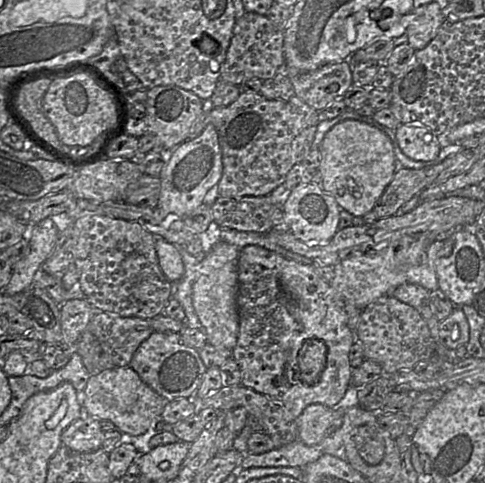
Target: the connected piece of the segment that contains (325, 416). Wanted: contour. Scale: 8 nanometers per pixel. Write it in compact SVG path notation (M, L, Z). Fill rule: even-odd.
M310 404L296 419L298 440L306 445L316 445L325 437L333 421L333 409L323 404Z

